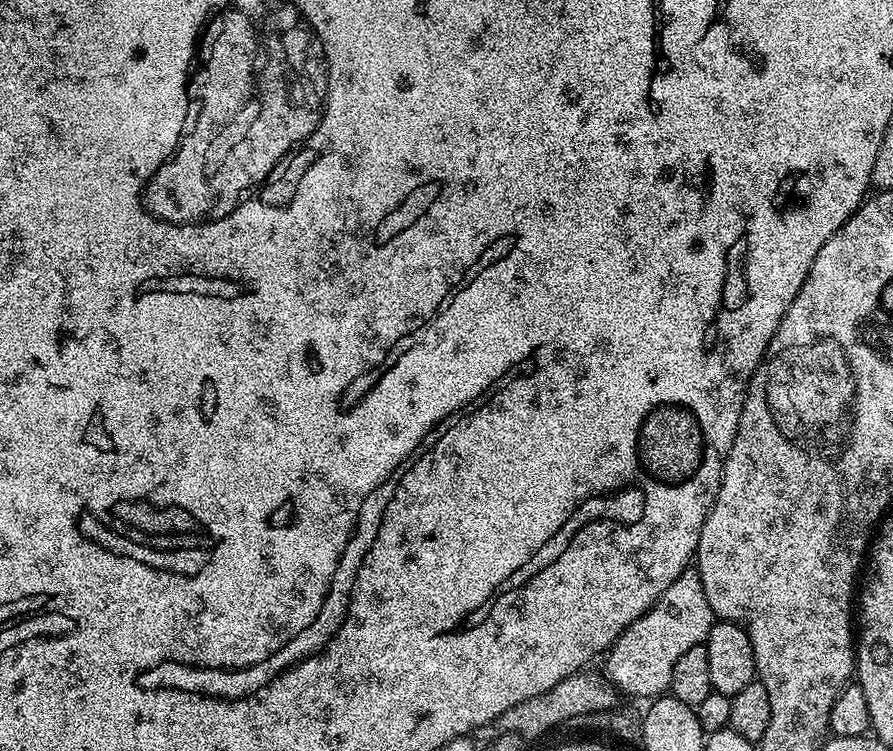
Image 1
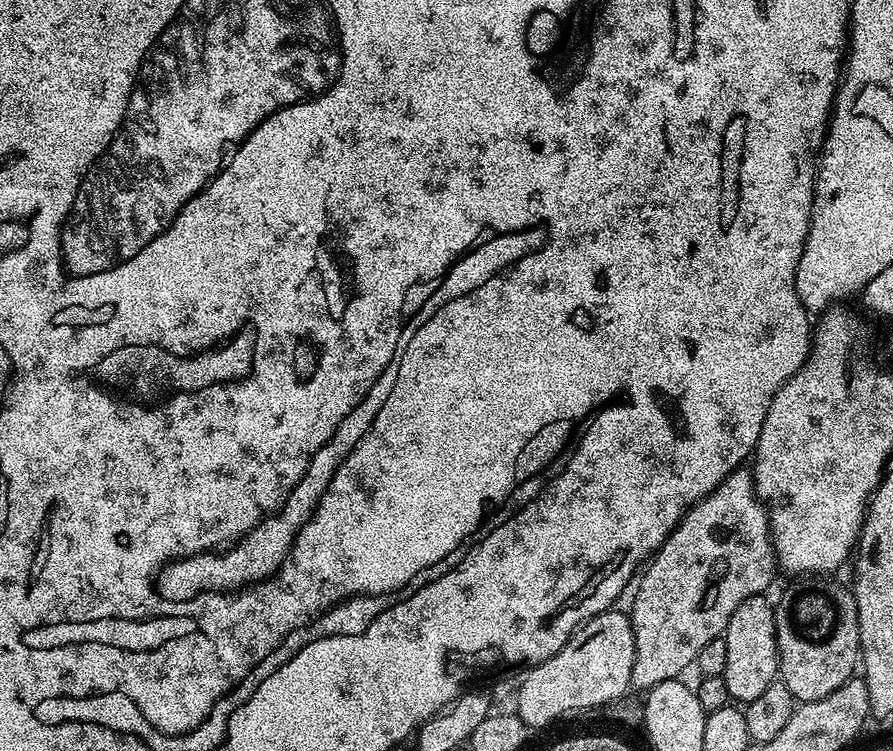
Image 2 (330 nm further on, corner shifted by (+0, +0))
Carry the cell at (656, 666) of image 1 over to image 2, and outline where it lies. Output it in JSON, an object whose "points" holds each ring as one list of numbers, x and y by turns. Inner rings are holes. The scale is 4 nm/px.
{"points":[[744,466,737,468,711,494,693,504,680,520,680,525,647,561,643,572,630,611,636,651,631,687,647,690,667,680,683,677,683,672,695,665,706,642,723,637,730,614,734,614,746,598,767,593,778,573,776,553,772,551,772,537,768,530,768,509,756,495,756,481,751,471]]}

